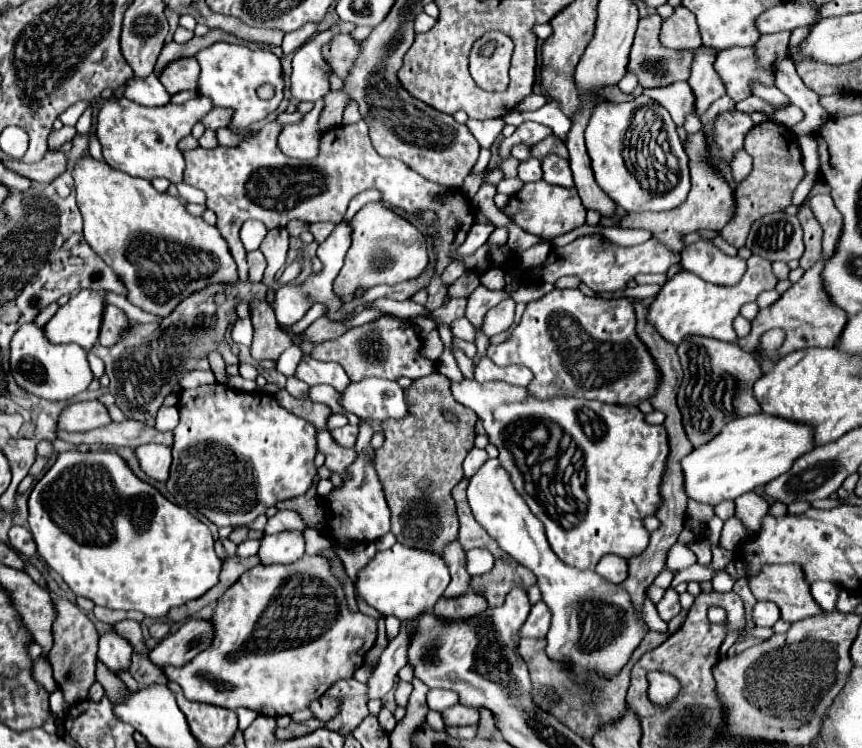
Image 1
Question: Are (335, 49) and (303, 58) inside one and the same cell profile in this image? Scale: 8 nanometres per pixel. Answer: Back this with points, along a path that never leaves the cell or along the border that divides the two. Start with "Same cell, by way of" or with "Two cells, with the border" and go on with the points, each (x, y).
Two cells, with the border (331, 75), (331, 72), (329, 71), (329, 69), (327, 69), (326, 62), (324, 62), (322, 58), (322, 46), (325, 46), (336, 34), (349, 34)

